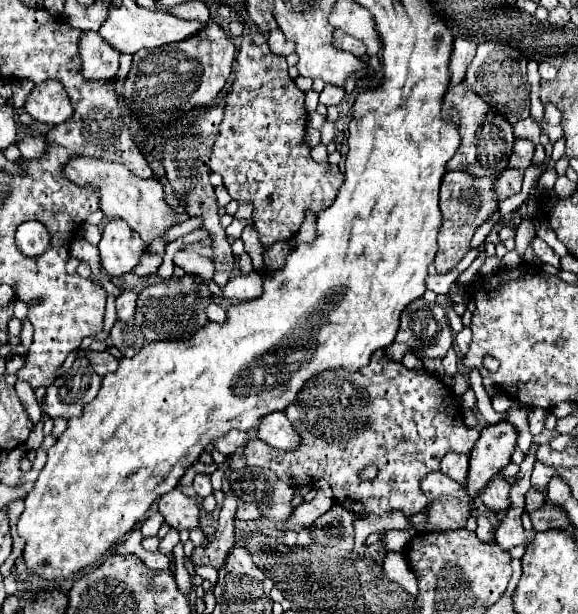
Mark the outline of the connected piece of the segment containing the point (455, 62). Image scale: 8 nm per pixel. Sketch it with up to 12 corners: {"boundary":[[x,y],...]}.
{"boundary":[[469,38],[455,40],[449,88],[465,78],[475,58],[477,44]]}

